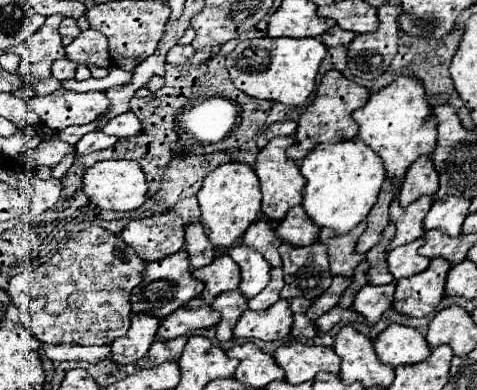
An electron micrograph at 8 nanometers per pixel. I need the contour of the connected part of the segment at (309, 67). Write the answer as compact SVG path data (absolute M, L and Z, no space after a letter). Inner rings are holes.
M254 38L254 40L242 40L228 56L226 56L226 70L230 72L232 84L242 90L244 94L252 98L262 100L276 100L282 104L300 106L308 100L316 86L316 74L320 68L322 58L326 56L326 46L320 42L320 38Z

